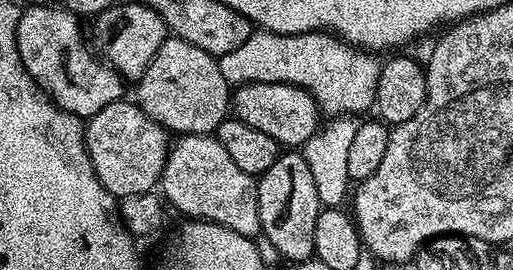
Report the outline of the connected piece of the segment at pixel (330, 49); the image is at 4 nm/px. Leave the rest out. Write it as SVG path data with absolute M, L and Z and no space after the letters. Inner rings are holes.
M254 30L244 46L228 50L228 54L217 57L217 61L220 74L224 74L231 86L251 82L294 84L310 92L319 109L327 117L333 118L374 108L376 82L382 69L377 58L369 51L350 47L345 40L329 32L276 34Z

